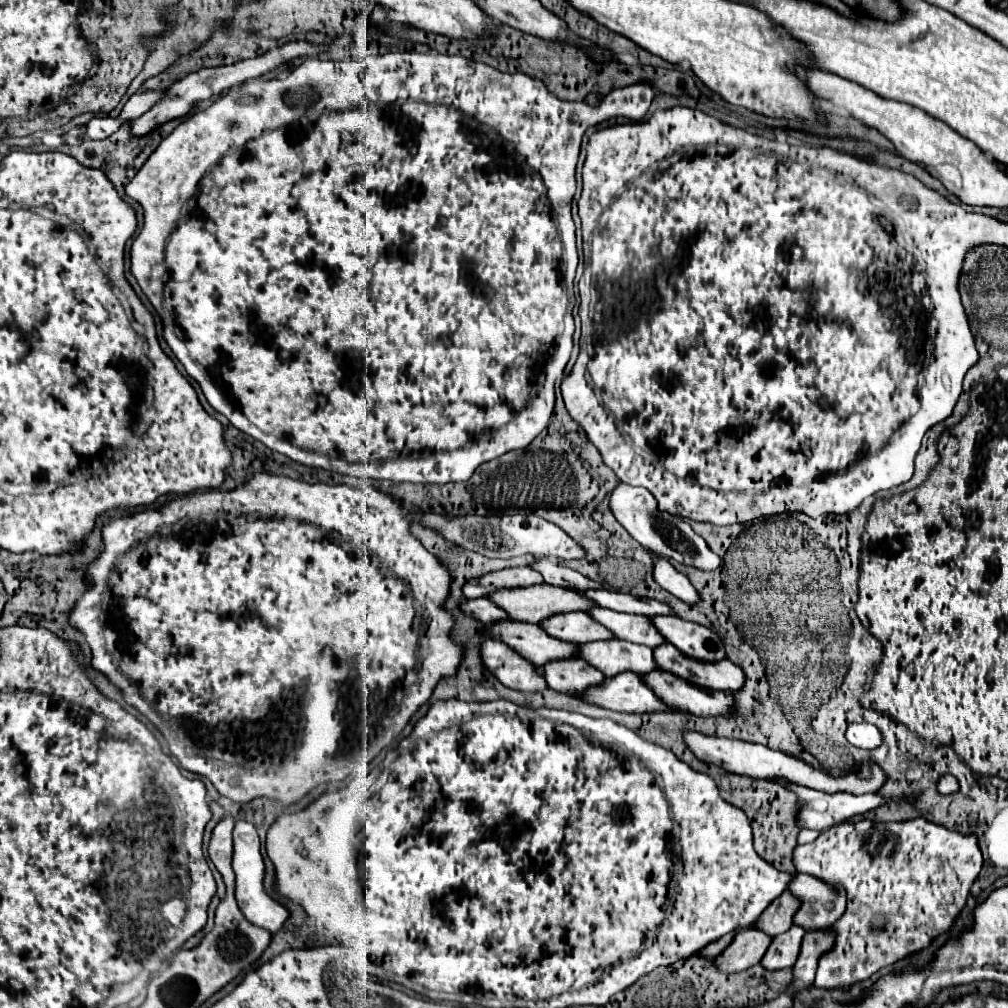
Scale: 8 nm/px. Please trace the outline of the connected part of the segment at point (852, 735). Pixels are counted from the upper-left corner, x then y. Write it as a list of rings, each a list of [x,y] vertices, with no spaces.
[[[850,723],[846,727],[846,739],[850,745],[862,749],[874,749],[882,743],[880,731],[870,723]]]

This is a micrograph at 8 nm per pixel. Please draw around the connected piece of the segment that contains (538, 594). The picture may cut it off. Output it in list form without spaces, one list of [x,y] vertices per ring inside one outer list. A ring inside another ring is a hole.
[[[538,583],[538,585],[530,585],[530,587],[520,587],[520,589],[494,589],[494,593],[488,595],[488,599],[498,605],[500,609],[506,609],[508,617],[514,621],[524,621],[524,623],[538,623],[554,613],[566,613],[566,611],[586,611],[592,609],[594,603],[588,601],[586,597],[578,595],[572,589],[562,589],[562,587],[554,587],[550,583]]]

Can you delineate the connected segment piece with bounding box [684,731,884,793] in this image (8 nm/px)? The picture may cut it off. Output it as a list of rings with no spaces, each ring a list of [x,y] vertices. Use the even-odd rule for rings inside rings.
[[[686,731],[684,733],[684,743],[686,747],[704,763],[722,767],[730,773],[742,773],[748,777],[758,777],[758,779],[770,779],[770,777],[786,777],[788,781],[798,781],[798,785],[810,785],[812,789],[822,789],[826,793],[836,793],[836,791],[848,791],[848,793],[876,793],[880,789],[880,785],[884,783],[884,773],[878,765],[870,765],[870,779],[860,779],[856,773],[848,773],[844,777],[830,777],[822,771],[812,769],[810,765],[806,765],[804,761],[798,761],[796,757],[784,755],[782,751],[774,751],[766,745],[756,745],[756,743],[746,743],[746,741],[738,741],[738,739],[724,739],[724,737],[712,737],[712,735],[704,735],[698,731]]]

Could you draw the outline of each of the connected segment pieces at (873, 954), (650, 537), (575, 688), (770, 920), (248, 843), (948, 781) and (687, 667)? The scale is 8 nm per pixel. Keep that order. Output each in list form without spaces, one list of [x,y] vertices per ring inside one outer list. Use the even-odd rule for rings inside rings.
[[[924,817],[890,823],[870,819],[862,819],[858,823],[836,823],[822,831],[816,841],[796,845],[792,861],[798,873],[842,887],[846,895],[850,895],[848,881],[874,883],[874,893],[868,895],[868,899],[866,895],[850,895],[852,901],[848,903],[846,913],[830,925],[830,933],[834,933],[834,947],[822,953],[818,961],[814,987],[844,991],[848,991],[854,983],[870,979],[872,973],[878,973],[882,967],[894,965],[916,951],[922,951],[934,937],[946,933],[964,909],[970,887],[982,871],[982,851],[974,833],[964,835],[950,831]],[[874,843],[894,843],[892,855],[874,855]],[[854,915],[858,915],[858,919],[868,915],[874,927],[854,927]]]
[[[618,483],[610,495],[610,511],[616,517],[616,521],[630,533],[630,537],[636,539],[646,549],[652,549],[682,565],[692,565],[704,571],[712,571],[720,565],[720,557],[708,549],[706,541],[700,535],[696,535],[682,517],[676,517],[668,511],[660,511],[658,501],[644,487]]]
[[[580,657],[548,661],[544,665],[544,677],[550,689],[568,695],[576,695],[584,691],[588,685],[600,683],[604,679],[604,675],[598,669],[594,669]]]
[[[784,891],[780,897],[776,897],[766,911],[758,917],[758,921],[754,923],[754,927],[770,937],[780,935],[784,931],[788,931],[792,927],[792,915],[798,911],[798,899]]]
[[[236,821],[232,867],[234,867],[234,873],[236,873],[236,901],[238,901],[238,907],[244,913],[244,917],[252,925],[256,925],[260,929],[266,929],[272,935],[278,933],[282,929],[284,921],[288,919],[288,911],[278,901],[268,897],[264,887],[262,887],[264,861],[262,861],[262,853],[260,853],[260,837],[256,833],[256,827],[248,821]]]
[[[946,773],[946,775],[942,775],[942,777],[938,779],[936,789],[938,789],[940,793],[944,793],[944,795],[946,795],[946,793],[954,793],[954,791],[958,791],[958,781],[956,781],[954,775]]]
[[[662,643],[652,649],[654,661],[658,667],[682,677],[684,681],[690,681],[694,685],[706,687],[706,689],[718,689],[718,691],[738,691],[744,683],[744,673],[738,669],[738,665],[730,663],[728,659],[722,661],[698,661],[694,657],[688,657],[680,653],[674,645]]]

